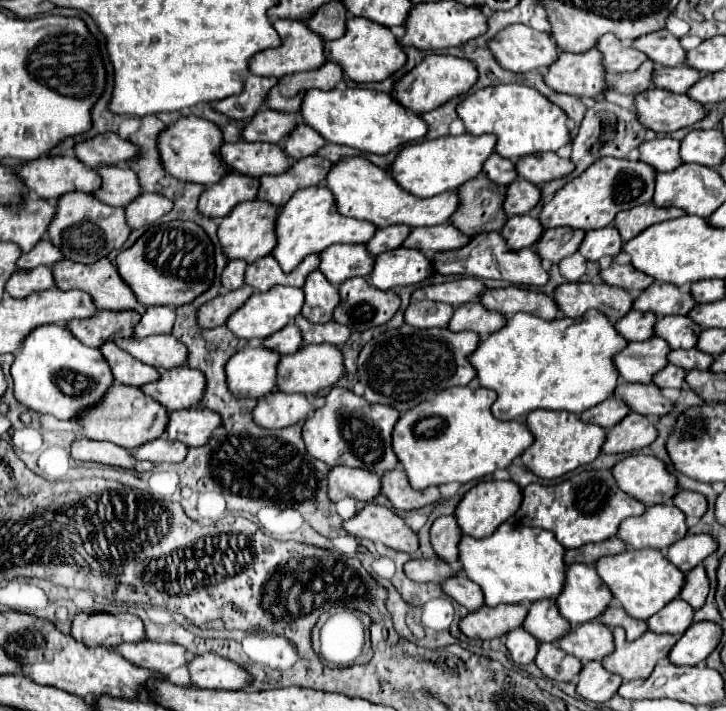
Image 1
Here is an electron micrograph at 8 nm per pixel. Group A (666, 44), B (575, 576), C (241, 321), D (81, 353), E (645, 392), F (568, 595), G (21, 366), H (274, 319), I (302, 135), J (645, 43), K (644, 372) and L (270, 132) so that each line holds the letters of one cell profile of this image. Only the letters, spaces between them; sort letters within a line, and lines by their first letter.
A J
B F
C H
D G
E
I
K
L

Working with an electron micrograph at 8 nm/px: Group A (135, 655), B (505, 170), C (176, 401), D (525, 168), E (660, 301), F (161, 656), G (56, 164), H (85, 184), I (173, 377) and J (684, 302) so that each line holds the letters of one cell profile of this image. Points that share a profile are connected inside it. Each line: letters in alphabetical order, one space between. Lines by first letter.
A F
B
C I
D
E J
G H

